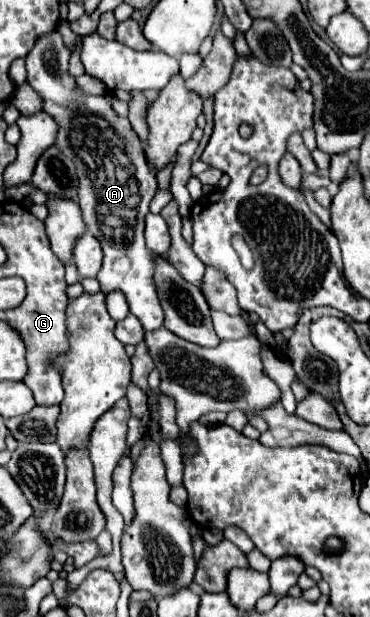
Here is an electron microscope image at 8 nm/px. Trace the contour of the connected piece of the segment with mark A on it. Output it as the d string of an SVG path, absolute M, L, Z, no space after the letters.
M61 34L43 36L37 48L29 52L27 82L43 98L43 112L47 112L59 126L55 146L73 160L79 178L79 206L87 230L101 240L103 266L97 274L101 290L107 294L119 290L127 296L131 314L139 318L145 330L163 326L163 310L157 298L153 280L155 260L145 246L145 216L157 192L157 180L145 164L143 144L133 132L127 118L121 118L111 108L105 96L93 96L77 88L69 74L69 48Z

